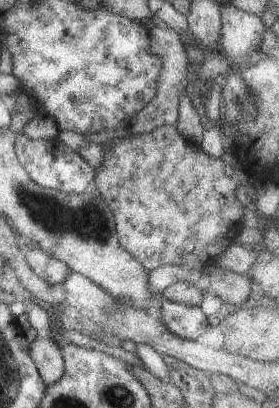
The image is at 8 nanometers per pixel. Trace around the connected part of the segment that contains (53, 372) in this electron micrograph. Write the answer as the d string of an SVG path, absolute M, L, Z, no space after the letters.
M51 336L36 339L30 344L30 356L47 385L63 377L65 368L62 348Z

